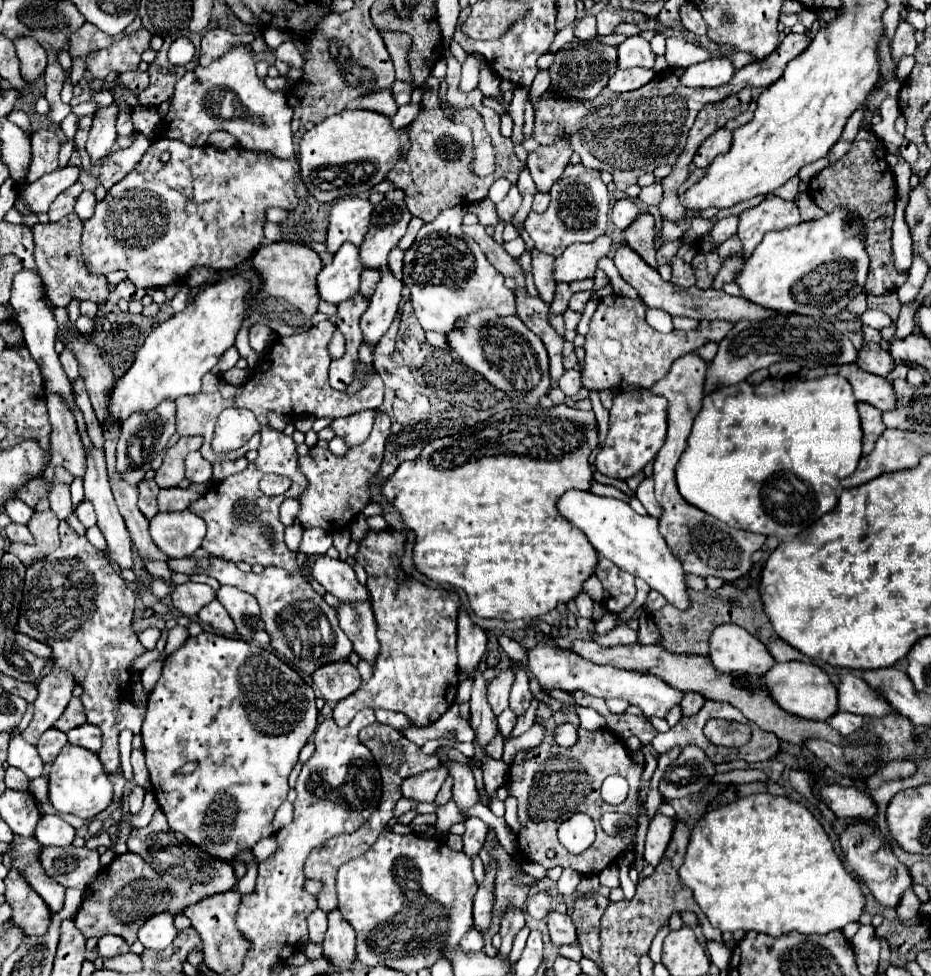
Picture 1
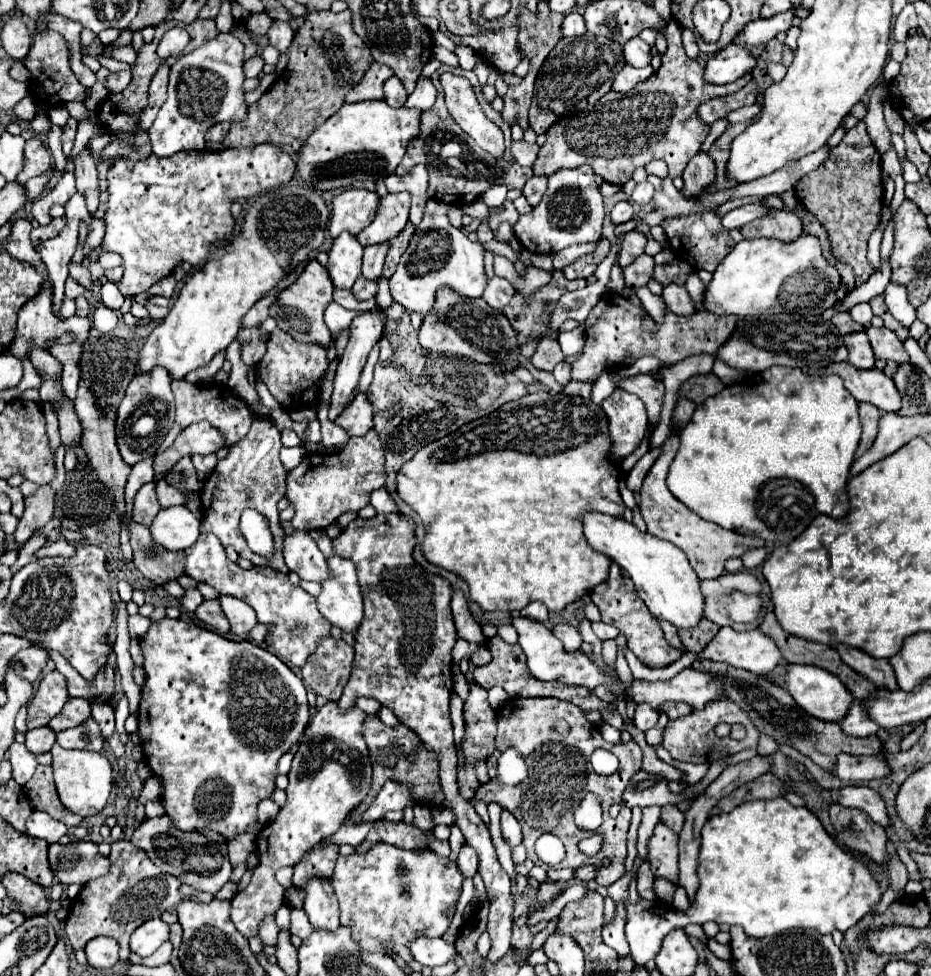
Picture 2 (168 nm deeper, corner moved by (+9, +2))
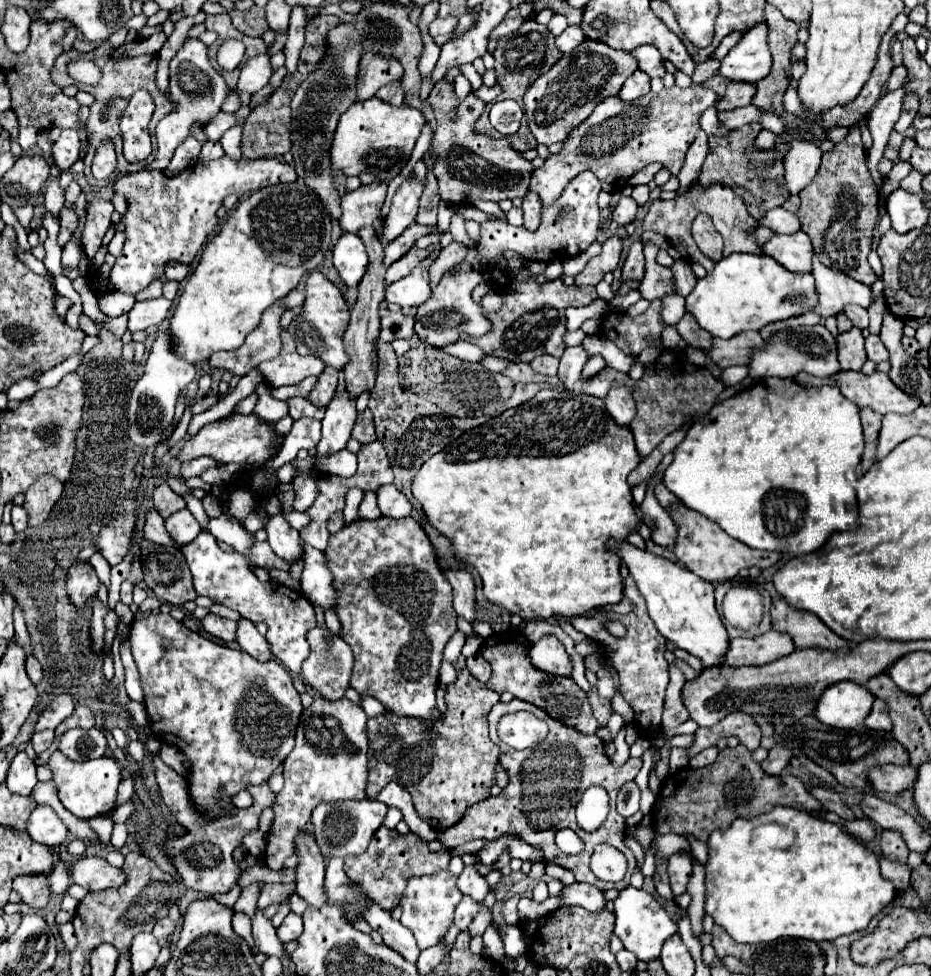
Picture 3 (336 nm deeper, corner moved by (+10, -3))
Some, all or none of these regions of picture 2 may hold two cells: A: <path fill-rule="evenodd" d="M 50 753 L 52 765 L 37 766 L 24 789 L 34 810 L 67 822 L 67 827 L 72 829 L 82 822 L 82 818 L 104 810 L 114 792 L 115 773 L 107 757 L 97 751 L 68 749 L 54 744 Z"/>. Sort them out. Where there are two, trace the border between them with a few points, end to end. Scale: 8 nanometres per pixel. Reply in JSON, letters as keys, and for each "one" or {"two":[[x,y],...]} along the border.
{"A":{"two":[[52,765],[52,778],[57,799],[67,809],[82,817]]}}

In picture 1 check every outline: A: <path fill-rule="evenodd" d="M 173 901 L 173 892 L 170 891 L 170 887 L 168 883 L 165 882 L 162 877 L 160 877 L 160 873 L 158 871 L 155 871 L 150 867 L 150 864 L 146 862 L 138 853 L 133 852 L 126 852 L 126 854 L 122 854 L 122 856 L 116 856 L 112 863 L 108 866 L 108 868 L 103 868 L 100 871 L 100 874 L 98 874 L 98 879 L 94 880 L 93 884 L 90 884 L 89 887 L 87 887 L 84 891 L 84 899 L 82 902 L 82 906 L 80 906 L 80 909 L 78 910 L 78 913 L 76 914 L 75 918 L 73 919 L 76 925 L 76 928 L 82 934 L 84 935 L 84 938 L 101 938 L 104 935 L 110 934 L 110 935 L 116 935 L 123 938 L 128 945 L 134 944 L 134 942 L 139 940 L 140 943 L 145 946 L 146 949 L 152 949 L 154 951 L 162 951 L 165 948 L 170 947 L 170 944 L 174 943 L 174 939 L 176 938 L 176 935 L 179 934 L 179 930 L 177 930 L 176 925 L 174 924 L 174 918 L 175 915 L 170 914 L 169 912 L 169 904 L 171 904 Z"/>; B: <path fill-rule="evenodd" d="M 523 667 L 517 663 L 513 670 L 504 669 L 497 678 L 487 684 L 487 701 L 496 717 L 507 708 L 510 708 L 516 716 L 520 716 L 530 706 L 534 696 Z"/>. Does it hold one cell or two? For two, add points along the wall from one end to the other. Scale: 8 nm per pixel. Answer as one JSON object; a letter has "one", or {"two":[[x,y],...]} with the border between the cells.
{"A":{"two":[[168,911],[152,915],[137,930],[137,938]]},"B":{"two":[[513,669],[514,677],[507,698],[509,707]]}}

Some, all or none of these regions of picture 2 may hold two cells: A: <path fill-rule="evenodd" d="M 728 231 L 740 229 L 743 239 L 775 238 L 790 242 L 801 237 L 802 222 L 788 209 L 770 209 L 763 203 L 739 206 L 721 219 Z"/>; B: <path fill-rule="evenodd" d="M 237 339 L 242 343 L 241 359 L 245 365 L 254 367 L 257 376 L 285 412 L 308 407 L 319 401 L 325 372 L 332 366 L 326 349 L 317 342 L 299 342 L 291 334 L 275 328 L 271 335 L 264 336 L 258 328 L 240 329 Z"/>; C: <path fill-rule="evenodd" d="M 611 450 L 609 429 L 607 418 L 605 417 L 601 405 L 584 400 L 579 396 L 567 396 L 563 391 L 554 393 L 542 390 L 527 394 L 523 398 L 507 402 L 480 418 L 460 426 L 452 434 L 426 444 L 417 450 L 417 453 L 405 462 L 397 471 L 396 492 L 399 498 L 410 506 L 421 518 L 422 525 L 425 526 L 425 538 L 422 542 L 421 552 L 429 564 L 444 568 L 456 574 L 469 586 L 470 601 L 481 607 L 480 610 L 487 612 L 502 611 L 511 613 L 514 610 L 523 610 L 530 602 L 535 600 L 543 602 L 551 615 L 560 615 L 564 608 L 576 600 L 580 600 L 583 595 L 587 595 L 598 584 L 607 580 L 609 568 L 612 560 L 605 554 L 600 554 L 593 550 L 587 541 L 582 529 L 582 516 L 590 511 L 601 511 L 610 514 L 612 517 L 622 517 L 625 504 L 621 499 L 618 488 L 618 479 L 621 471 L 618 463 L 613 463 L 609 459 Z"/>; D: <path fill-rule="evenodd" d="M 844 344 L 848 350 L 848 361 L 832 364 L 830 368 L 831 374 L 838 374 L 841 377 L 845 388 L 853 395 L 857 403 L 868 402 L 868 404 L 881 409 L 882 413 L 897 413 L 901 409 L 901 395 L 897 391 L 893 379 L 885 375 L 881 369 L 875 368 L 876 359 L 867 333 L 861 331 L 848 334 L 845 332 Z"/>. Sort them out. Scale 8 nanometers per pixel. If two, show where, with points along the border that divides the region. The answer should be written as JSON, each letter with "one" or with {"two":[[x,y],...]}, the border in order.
{"A":{"two":[[770,210],[763,216],[744,223],[739,228]]},"B":{"two":[[267,336],[265,351],[252,366]]},"C":"one","D":{"two":[[848,360],[851,364],[861,369],[874,368]]}}

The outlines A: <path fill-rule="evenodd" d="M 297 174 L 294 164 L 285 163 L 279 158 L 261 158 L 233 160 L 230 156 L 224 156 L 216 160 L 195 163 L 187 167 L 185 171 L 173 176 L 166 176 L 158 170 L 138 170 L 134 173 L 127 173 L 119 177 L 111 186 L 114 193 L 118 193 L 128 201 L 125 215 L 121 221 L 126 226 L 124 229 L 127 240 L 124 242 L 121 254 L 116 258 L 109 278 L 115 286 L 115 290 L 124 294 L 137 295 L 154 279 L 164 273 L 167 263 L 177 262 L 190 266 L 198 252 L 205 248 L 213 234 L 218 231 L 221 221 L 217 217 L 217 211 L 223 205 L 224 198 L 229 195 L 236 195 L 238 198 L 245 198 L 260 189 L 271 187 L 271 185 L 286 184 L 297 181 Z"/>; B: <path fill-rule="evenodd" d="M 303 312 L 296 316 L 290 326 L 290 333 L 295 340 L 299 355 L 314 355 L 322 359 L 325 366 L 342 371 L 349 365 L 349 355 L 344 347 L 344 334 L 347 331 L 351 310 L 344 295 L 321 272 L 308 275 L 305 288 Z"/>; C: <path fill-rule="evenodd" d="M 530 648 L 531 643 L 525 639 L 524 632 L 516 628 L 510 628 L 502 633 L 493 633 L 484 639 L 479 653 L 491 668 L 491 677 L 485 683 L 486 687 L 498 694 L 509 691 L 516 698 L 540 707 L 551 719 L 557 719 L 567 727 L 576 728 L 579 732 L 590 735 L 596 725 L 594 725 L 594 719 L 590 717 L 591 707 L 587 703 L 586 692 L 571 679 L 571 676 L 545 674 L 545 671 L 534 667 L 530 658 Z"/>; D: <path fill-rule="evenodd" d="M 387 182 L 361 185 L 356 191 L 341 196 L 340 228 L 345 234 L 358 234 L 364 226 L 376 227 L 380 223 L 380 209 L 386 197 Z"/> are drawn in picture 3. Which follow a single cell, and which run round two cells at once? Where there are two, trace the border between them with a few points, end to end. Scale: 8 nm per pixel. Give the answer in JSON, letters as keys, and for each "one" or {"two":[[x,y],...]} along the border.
{"A":"one","B":"one","C":"one","D":"one"}

